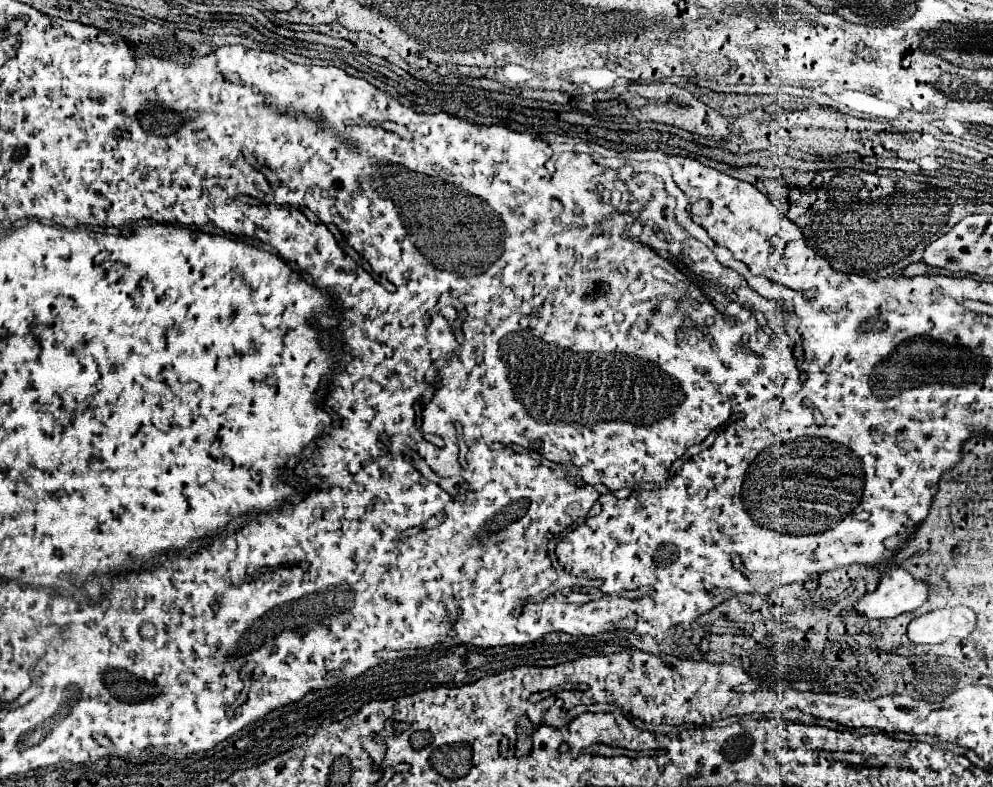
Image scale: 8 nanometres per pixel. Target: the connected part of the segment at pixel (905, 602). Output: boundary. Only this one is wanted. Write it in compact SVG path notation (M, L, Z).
M900 566L888 568L880 578L874 594L858 600L854 608L868 618L894 618L902 612L920 608L928 598L928 586L912 578Z

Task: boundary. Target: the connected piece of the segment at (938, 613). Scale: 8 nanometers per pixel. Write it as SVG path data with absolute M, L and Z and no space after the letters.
M966 606L932 610L908 626L908 638L916 644L940 644L948 638L968 638L976 628L976 614Z

